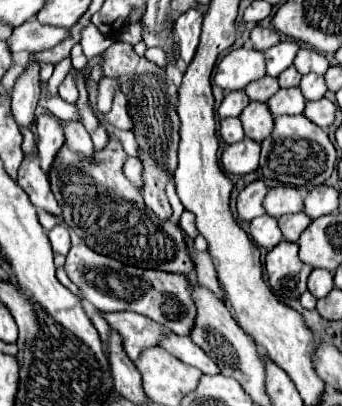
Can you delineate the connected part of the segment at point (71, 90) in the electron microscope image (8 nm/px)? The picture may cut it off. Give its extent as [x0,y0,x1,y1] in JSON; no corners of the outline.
[59,76,79,102]

